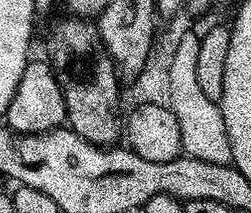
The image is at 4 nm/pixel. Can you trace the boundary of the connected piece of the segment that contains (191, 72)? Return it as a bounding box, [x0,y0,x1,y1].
[166,29,232,165]

